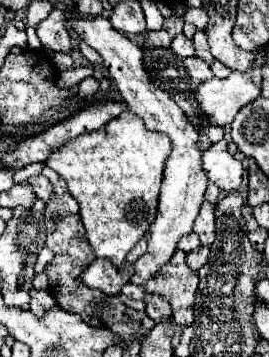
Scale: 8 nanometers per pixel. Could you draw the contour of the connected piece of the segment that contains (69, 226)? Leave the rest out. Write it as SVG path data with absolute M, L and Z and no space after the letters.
M45 166L41 174L45 178L49 178L49 182L53 184L53 198L47 202L47 208L45 208L45 226L47 226L47 242L45 244L47 244L47 248L51 248L55 252L53 262L45 270L45 274L49 278L49 292L65 312L79 314L91 326L99 326L101 322L93 314L93 310L95 310L95 304L101 302L101 298L105 294L87 288L79 278L79 274L95 260L93 248L89 246L89 242L85 238L85 228L81 226L79 206L77 206L75 198L69 194L69 190L65 186L65 180L55 170Z

